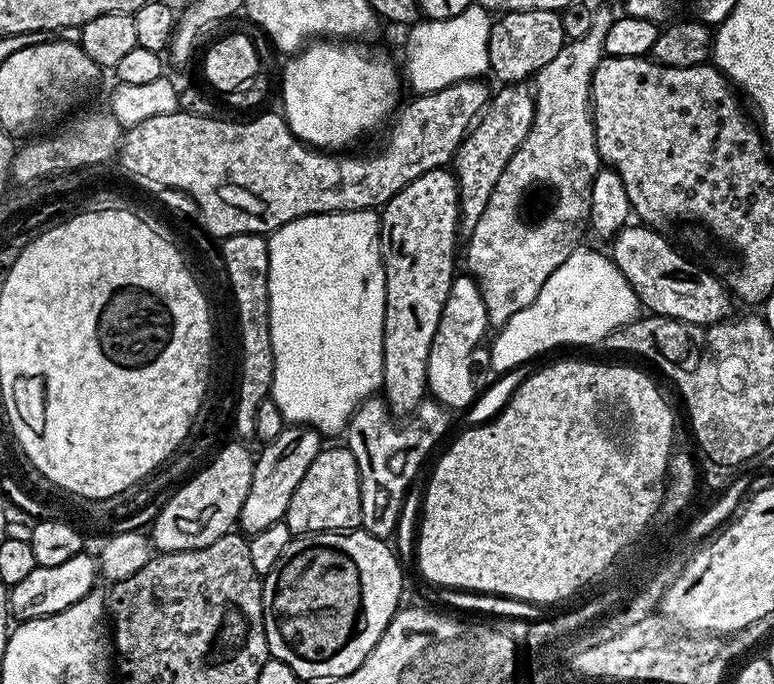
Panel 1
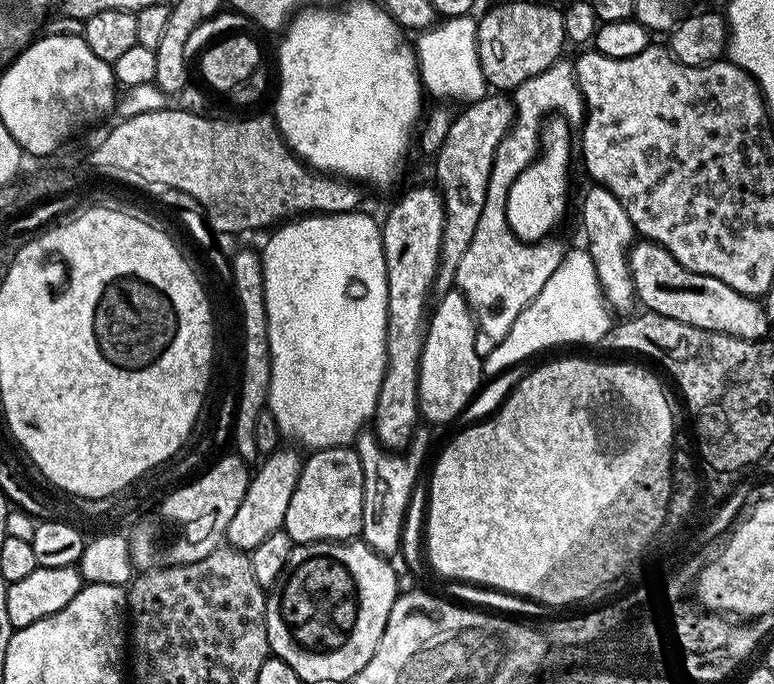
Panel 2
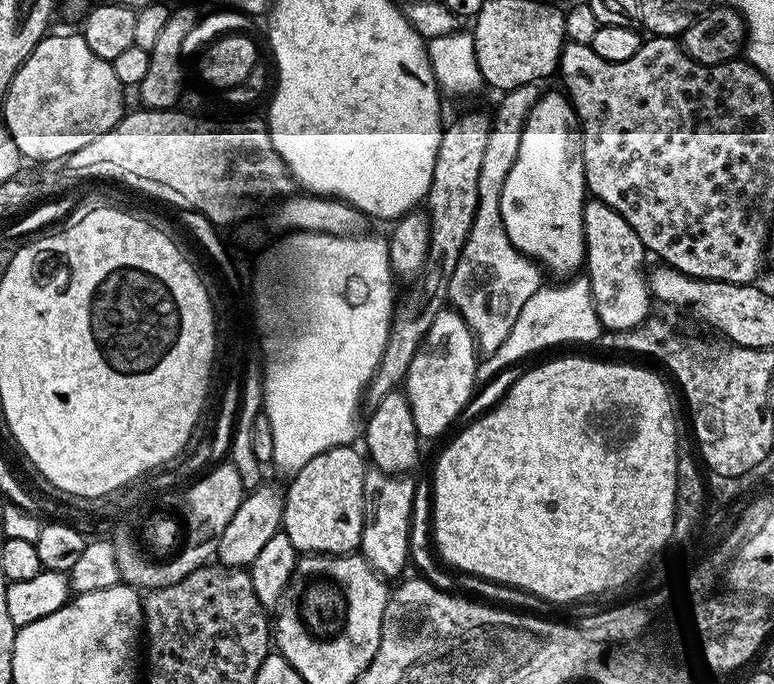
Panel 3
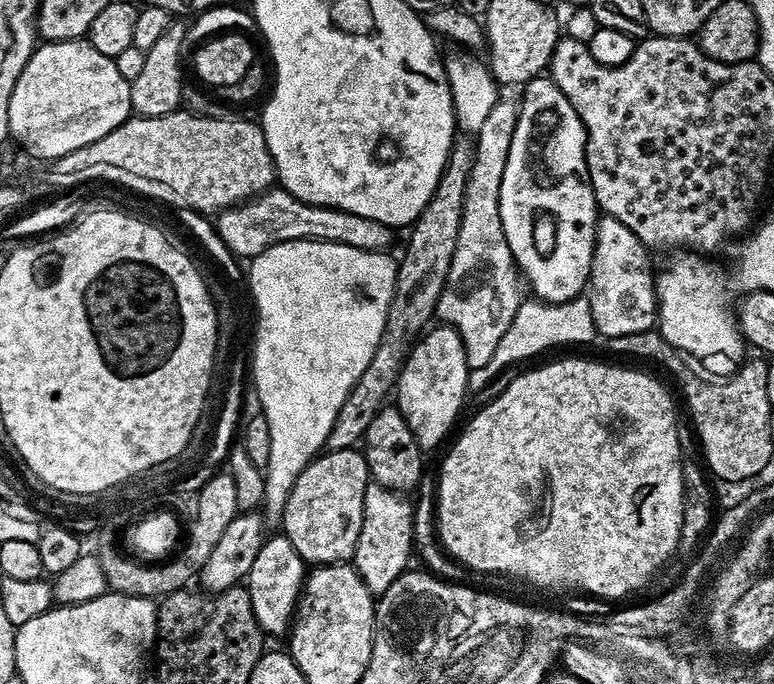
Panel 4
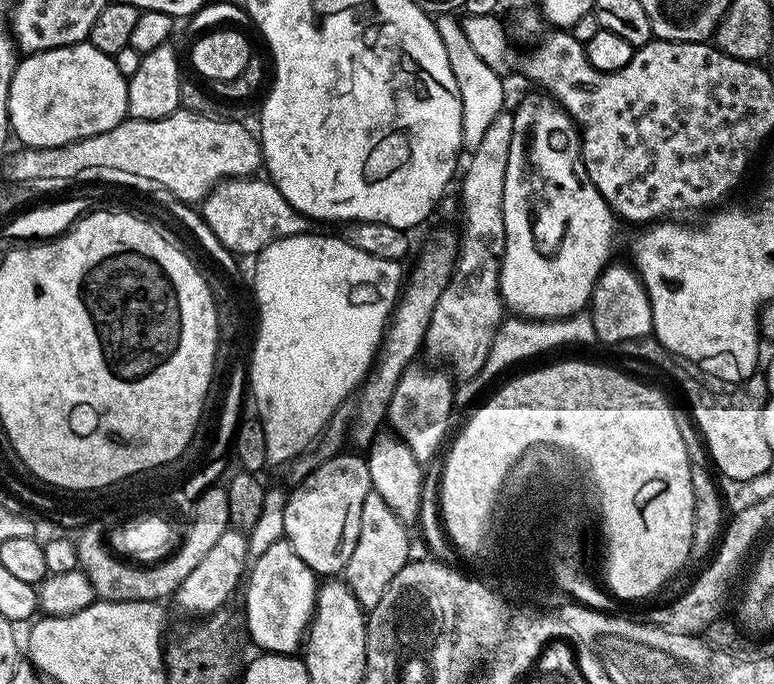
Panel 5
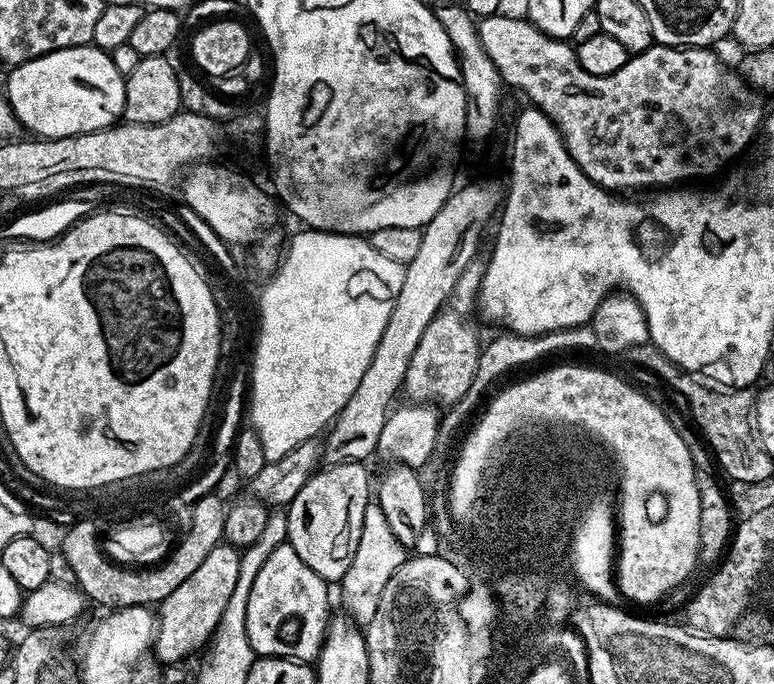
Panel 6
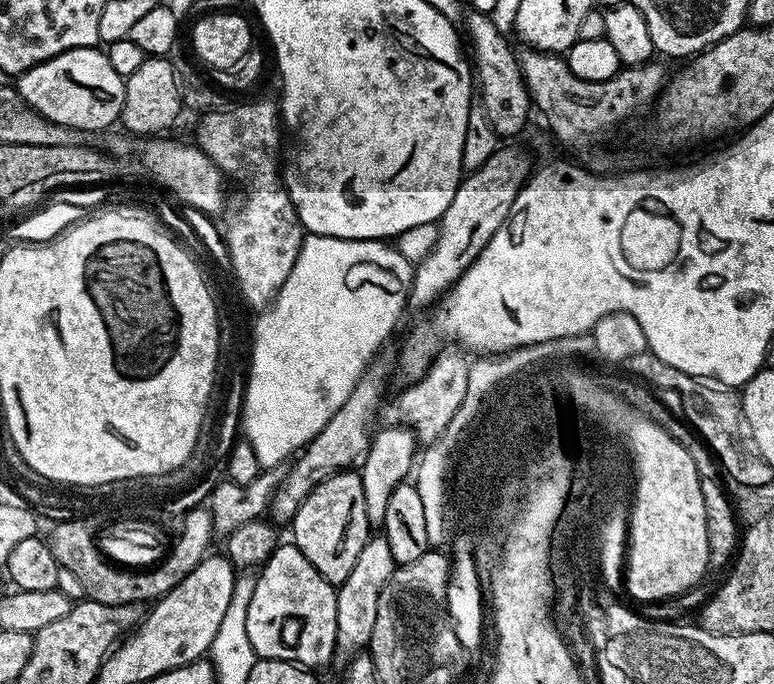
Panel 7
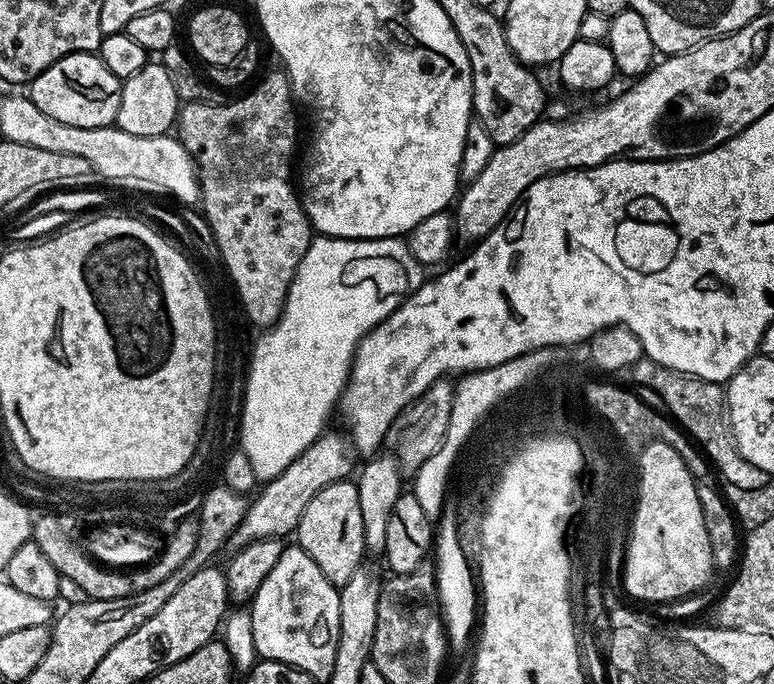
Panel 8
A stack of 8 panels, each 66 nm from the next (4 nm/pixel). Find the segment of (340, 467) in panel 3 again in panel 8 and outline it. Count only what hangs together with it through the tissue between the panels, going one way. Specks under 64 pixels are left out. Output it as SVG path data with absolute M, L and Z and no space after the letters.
M351 479L327 484L302 510L302 518L294 533L295 543L326 574L326 578L337 586L350 582L350 578L362 566L360 560L366 556L363 538L361 507L358 506L358 490Z

